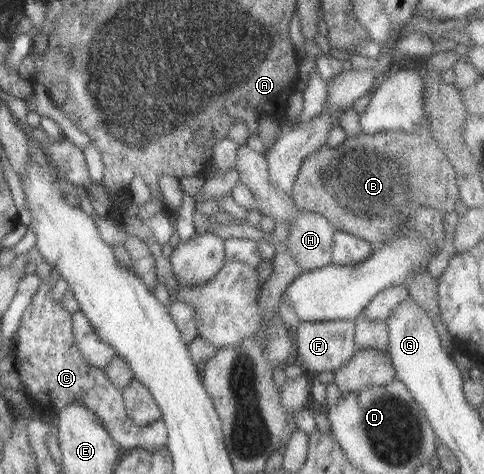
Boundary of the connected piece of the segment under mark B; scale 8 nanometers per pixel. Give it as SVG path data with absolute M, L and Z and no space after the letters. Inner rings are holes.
M426 120L416 131L389 130L374 134L360 132L345 137L336 147L322 146L304 157L289 194L298 211L318 213L335 230L374 245L390 240L398 226L404 226L408 214L418 206L428 206L445 214L452 212L459 200L454 169L432 137Z

